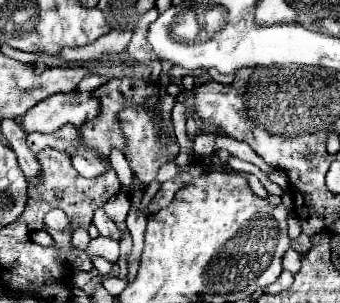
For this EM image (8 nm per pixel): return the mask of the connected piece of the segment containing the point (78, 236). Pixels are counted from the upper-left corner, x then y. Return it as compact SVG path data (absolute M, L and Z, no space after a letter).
M82 228L75 230L72 234L72 244L75 248L85 251L90 241L88 231L83 231Z

